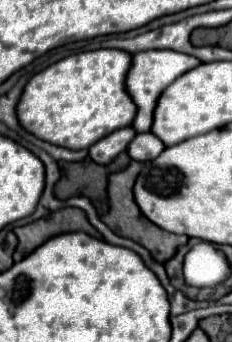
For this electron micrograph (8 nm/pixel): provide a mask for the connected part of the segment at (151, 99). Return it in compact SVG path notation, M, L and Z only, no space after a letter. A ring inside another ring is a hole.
M153 50L153 52L137 52L137 56L131 56L131 68L127 72L127 84L125 90L131 96L131 100L135 100L137 106L137 114L131 122L135 132L149 132L151 124L153 124L153 110L157 104L157 98L161 96L161 92L181 74L189 72L191 68L199 66L201 62L189 54L181 54L181 52L171 52L171 50Z

